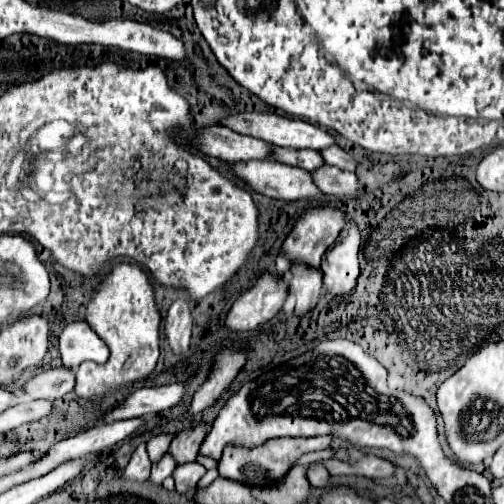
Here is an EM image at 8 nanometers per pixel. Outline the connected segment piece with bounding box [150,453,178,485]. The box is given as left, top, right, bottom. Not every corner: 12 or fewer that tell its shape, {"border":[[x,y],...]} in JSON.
{"border":[[170,453],[152,463],[150,483],[162,481],[174,473],[176,459]]}

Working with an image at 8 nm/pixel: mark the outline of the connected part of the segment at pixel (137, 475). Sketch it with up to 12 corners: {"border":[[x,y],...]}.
{"border":[[146,441],[132,453],[124,477],[146,481],[150,459]]}

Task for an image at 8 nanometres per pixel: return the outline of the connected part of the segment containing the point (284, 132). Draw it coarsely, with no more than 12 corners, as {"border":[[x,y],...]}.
{"border":[[236,113],[220,125],[278,147],[324,149],[322,127],[276,113]]}

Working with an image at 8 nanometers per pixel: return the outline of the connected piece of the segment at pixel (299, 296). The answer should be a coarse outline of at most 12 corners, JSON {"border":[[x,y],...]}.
{"border":[[292,265],[290,293],[302,317],[322,293],[320,269]]}

